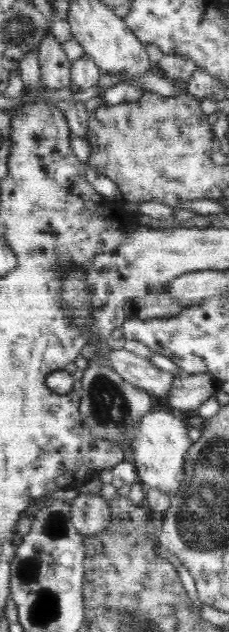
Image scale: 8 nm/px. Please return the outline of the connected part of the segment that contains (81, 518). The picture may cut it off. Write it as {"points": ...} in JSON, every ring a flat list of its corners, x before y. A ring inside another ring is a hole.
{"points":[[79,495,73,502,74,526,79,533,95,535,111,523,111,510,100,496]]}

